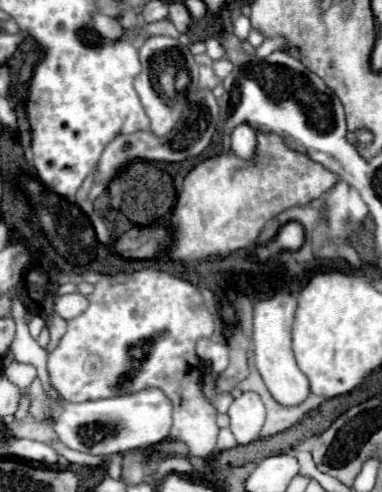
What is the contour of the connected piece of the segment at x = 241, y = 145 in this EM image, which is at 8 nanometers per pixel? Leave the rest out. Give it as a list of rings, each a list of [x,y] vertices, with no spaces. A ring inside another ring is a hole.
[[[237,125],[231,133],[231,149],[241,159],[251,159],[255,151],[255,131],[249,125]]]

